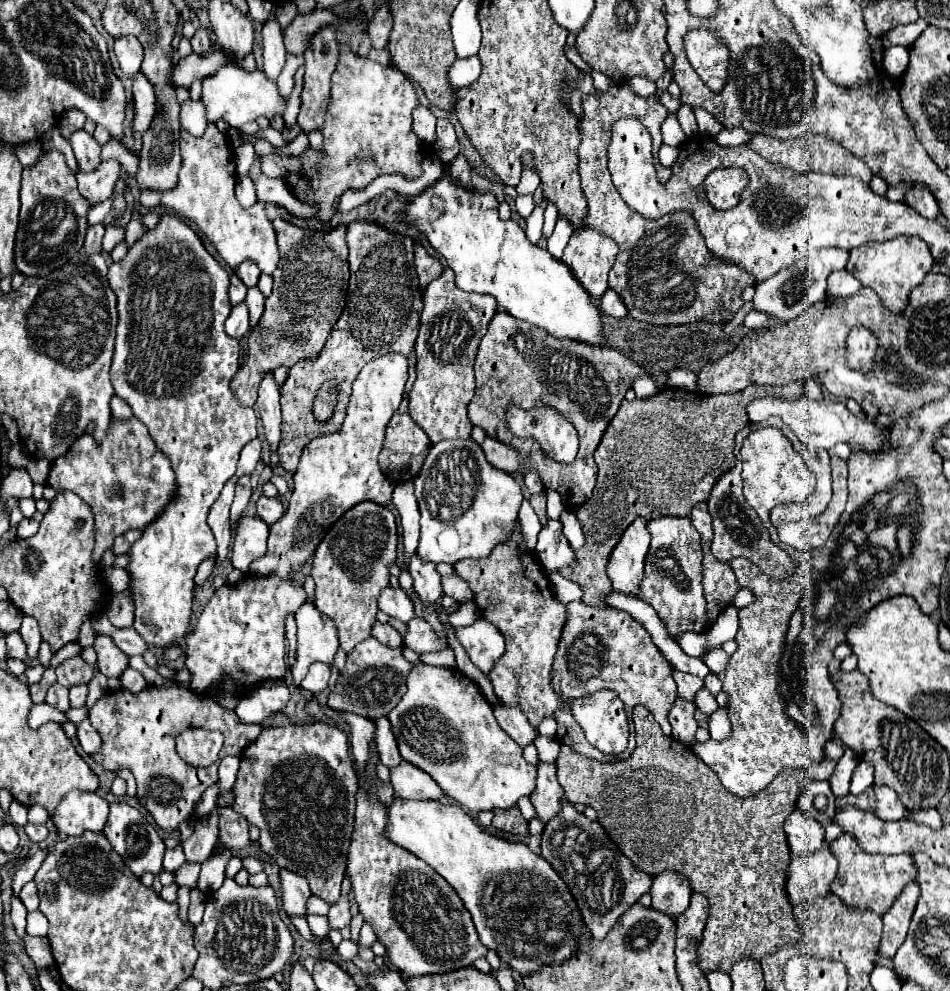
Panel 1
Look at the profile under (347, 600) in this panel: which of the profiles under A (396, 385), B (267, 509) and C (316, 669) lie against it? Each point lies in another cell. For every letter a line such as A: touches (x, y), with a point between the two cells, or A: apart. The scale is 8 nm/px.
A: touches (341, 516)
B: apart
C: apart

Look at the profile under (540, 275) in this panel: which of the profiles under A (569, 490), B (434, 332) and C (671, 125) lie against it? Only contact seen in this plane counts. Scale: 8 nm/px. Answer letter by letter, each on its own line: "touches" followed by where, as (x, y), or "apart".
A: touches (548, 332)
B: touches (471, 291)
C: apart

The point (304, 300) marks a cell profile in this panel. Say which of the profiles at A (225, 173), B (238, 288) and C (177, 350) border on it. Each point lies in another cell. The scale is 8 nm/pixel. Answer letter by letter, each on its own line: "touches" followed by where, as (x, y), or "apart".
A: touches (277, 246)
B: apart
C: touches (232, 391)

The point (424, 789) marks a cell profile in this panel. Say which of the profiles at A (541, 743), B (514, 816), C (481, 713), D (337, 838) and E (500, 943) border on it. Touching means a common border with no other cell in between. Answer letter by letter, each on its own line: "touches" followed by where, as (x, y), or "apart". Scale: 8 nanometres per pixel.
A: apart
B: apart
C: touches (428, 774)
D: apart
E: touches (421, 800)

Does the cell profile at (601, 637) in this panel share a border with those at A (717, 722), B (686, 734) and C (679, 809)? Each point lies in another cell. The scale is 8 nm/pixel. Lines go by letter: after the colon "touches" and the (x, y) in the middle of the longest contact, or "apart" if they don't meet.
A: apart
B: touches (667, 716)
C: touches (635, 738)

